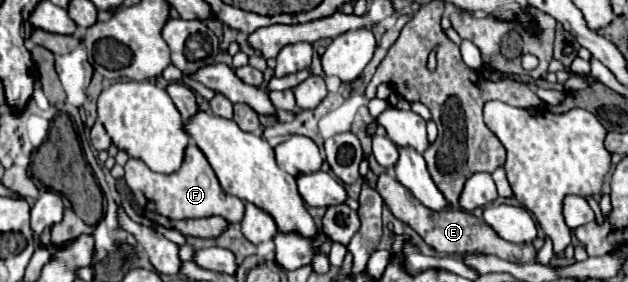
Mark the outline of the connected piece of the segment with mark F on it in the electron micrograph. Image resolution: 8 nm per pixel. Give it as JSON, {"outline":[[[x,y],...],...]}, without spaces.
{"outline":[[[196,143],[188,145],[182,167],[172,175],[154,173],[140,159],[128,159],[124,169],[126,169],[124,179],[126,179],[134,199],[138,201],[138,205],[144,209],[150,209],[148,205],[152,205],[152,209],[156,213],[160,213],[168,219],[184,219],[184,217],[192,219],[192,217],[220,215],[228,223],[240,223],[240,219],[244,217],[244,203],[238,197],[222,191],[222,187],[216,179],[216,173],[212,171],[206,155],[196,147]]]}

